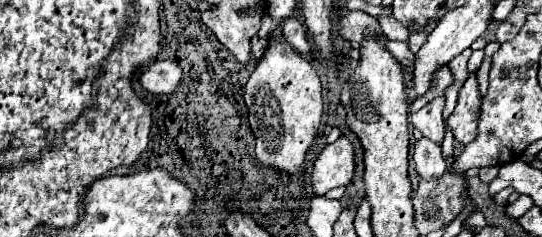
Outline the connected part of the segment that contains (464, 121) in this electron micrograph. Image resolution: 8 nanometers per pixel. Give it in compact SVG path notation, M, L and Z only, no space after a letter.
M471 74L459 92L457 108L449 118L449 128L453 130L459 144L469 144L477 138L479 106L481 106L481 96L477 92L477 78L475 74Z

